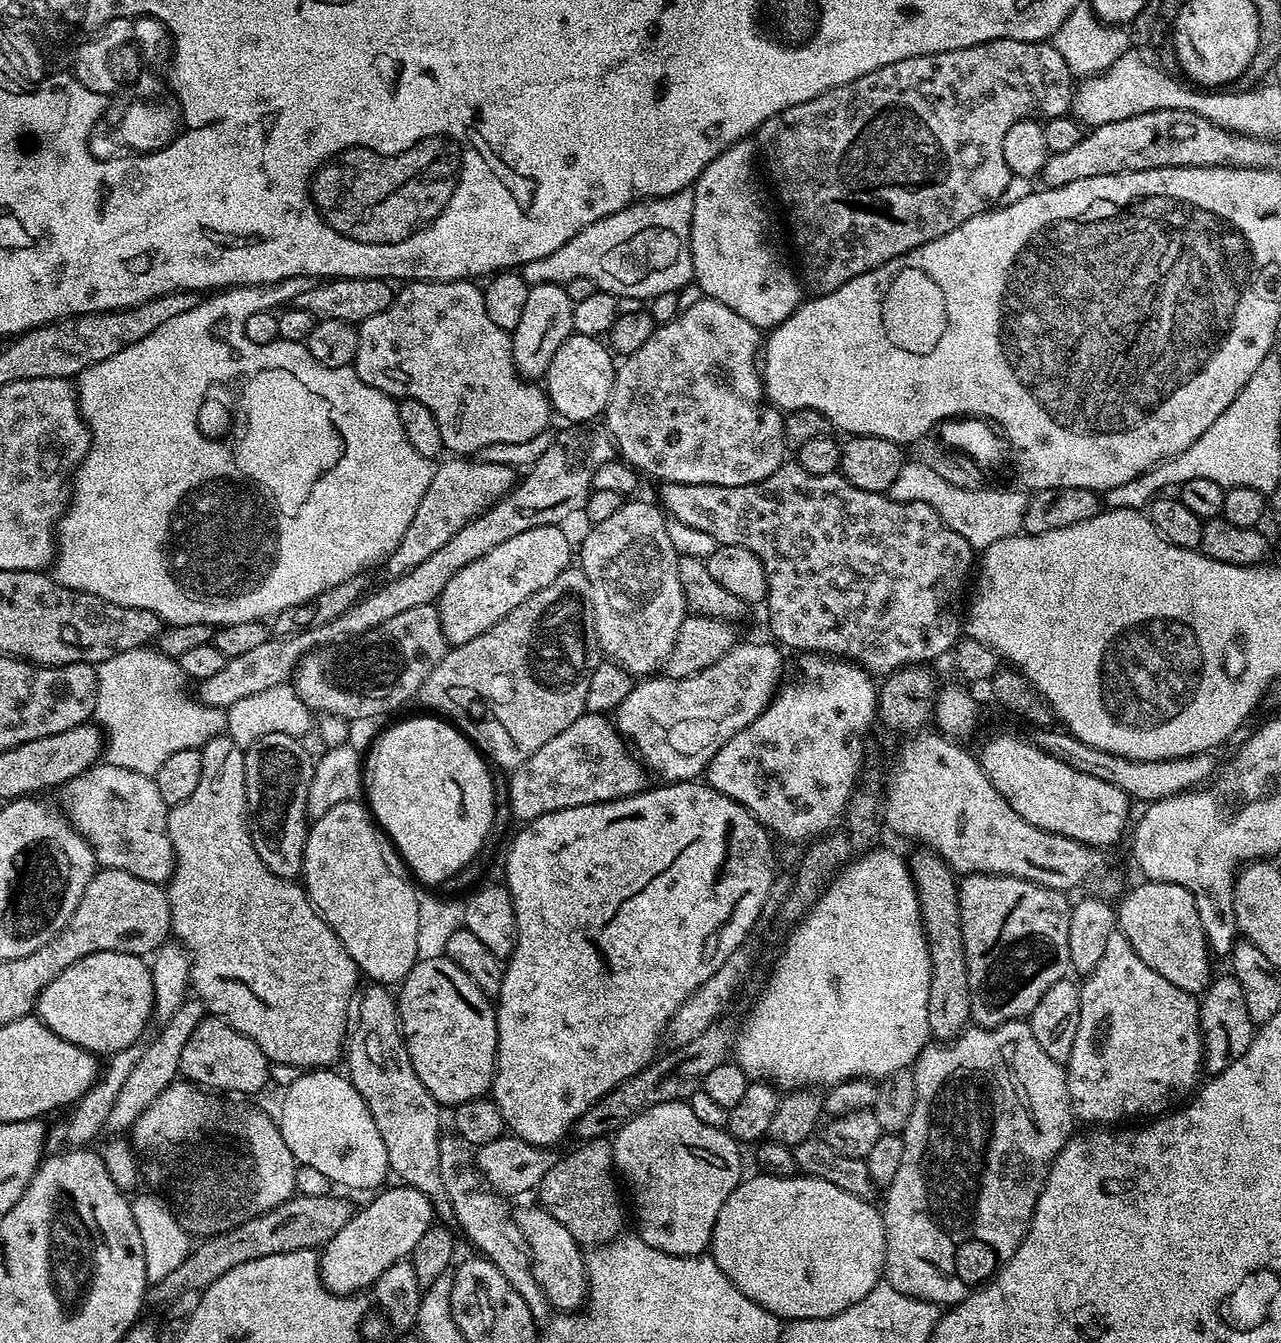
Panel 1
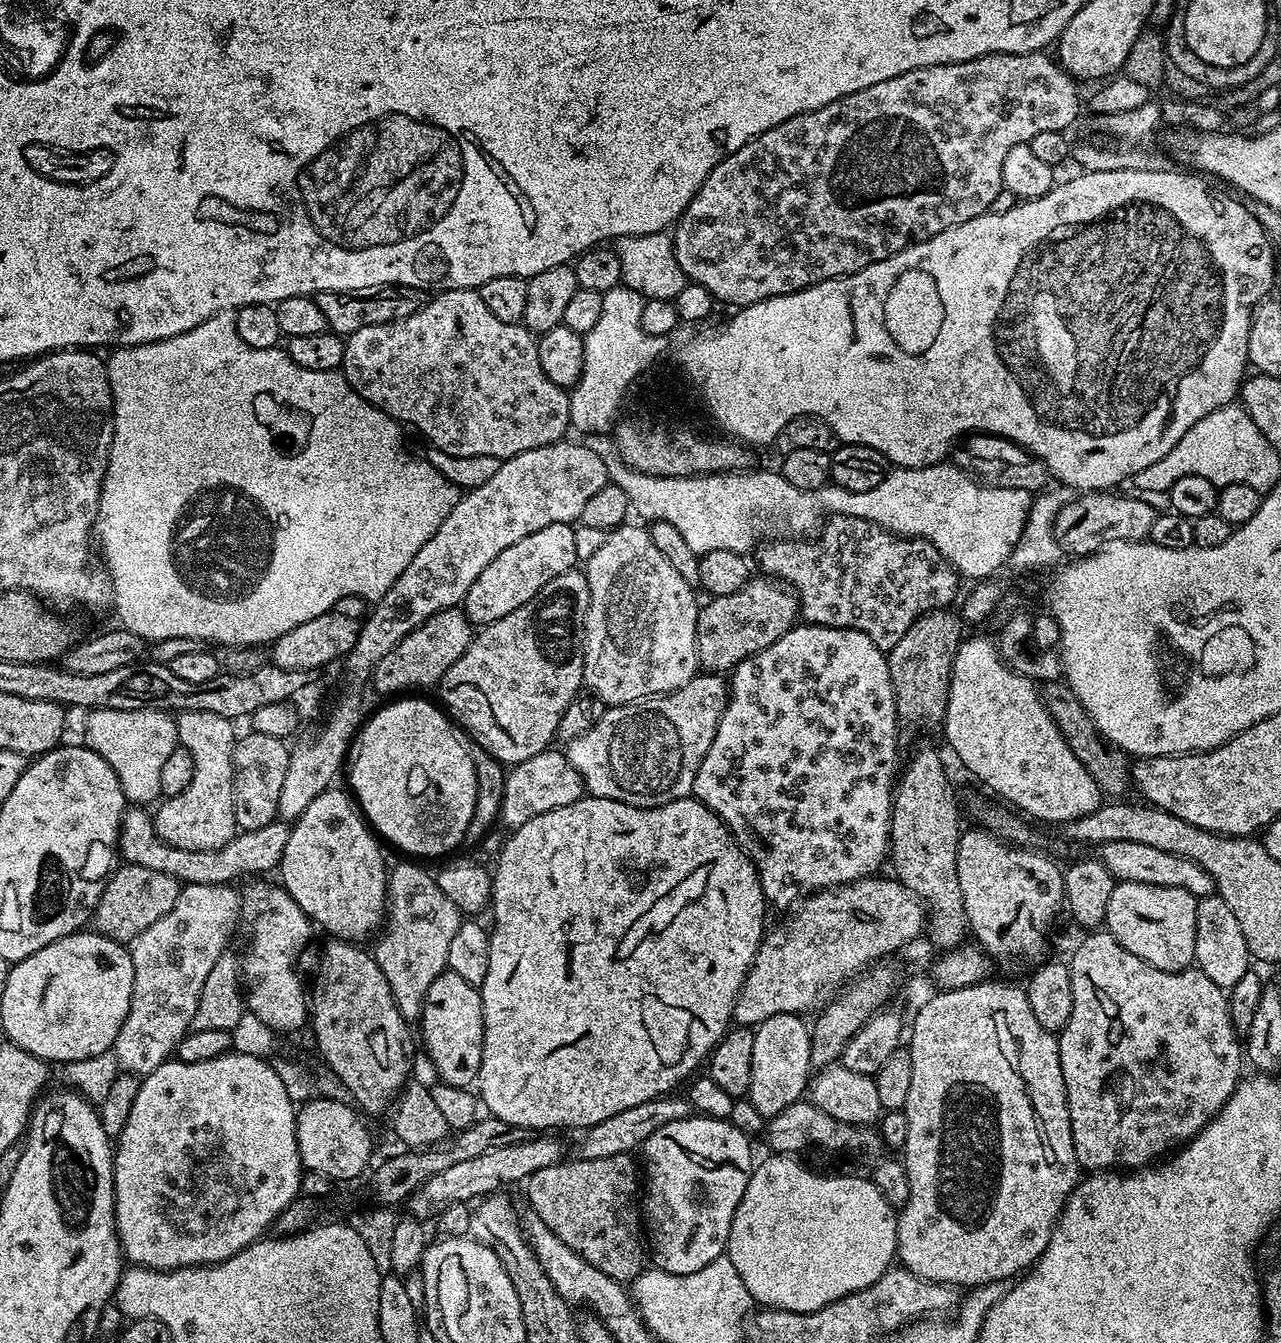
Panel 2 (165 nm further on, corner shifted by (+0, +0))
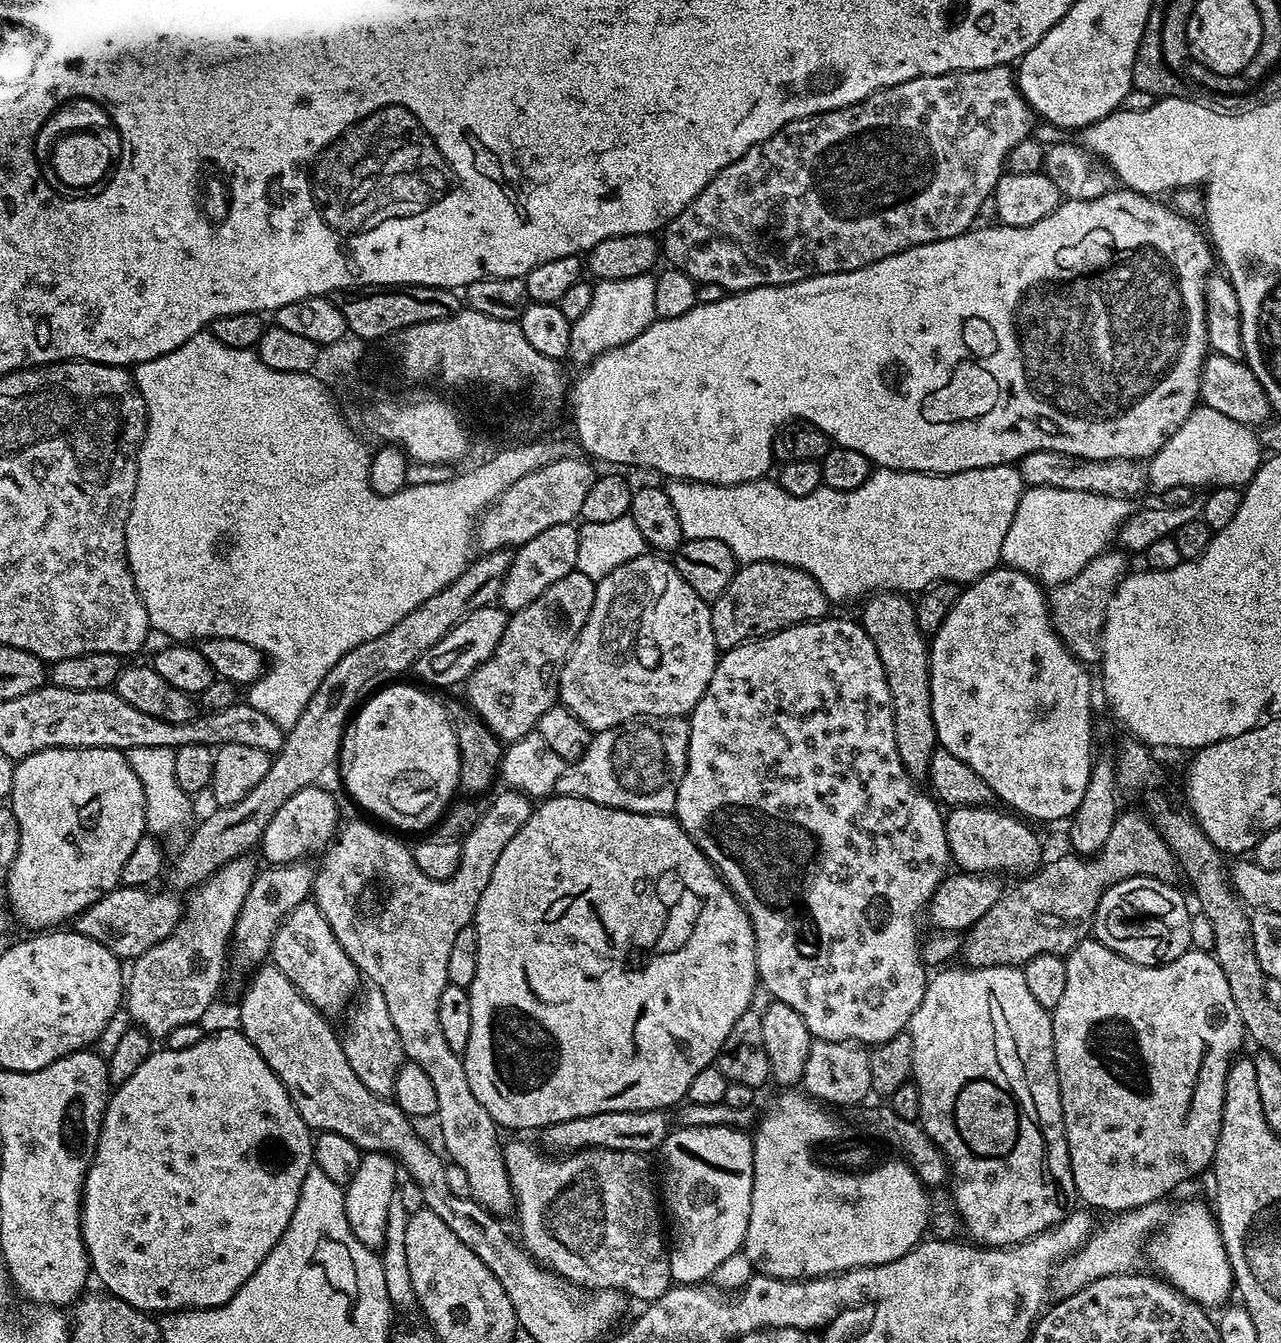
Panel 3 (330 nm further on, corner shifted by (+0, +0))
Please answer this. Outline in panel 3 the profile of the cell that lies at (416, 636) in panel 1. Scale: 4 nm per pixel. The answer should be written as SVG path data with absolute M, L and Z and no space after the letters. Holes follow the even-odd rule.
M499 606L474 610L474 614L462 618L462 622L454 626L454 630L450 630L441 640L434 642L434 646L430 646L430 650L426 650L426 654L422 654L422 658L416 660L414 672L425 680L425 685L433 684L428 685L433 689L448 688L451 684L463 685L468 675L478 666L482 666L482 662L486 662L490 654L494 654L508 625L508 617L509 613Z

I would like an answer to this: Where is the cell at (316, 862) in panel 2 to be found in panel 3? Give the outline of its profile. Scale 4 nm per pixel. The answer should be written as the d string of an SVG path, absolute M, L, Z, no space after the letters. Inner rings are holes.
M320 787L298 790L298 794L294 794L294 798L286 798L278 814L270 818L270 826L266 826L258 845L258 852L268 859L265 861L269 865L292 864L296 860L305 859L309 855L307 852L323 853L332 843L341 823L340 812L336 809L335 798Z

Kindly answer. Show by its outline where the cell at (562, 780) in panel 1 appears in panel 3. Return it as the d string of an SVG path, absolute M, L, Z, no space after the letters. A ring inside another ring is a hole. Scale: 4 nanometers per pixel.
M497 791L491 797L493 800L489 802L488 809L465 834L460 844L460 865L450 878L426 878L426 874L418 870L412 857L412 849L407 843L404 845L402 841L395 840L391 831L375 823L372 825L364 820L352 820L337 831L332 843L324 849L319 857L320 868L318 864L312 882L314 902L318 910L322 910L326 922L330 922L334 938L338 938L342 950L350 954L360 973L367 979L368 976L372 979L369 980L371 987L382 990L382 998L386 998L386 1007L390 1010L390 1019L394 1021L394 1030L398 1030L398 1038L402 1038L405 1057L411 1063L422 1066L422 1070L426 1070L430 1077L434 1095L438 1097L435 1119L440 1120L440 1140L444 1143L443 1151L446 1156L448 1151L447 1159L466 1170L472 1199L477 1200L487 1212L501 1218L507 1217L507 1212L509 1215L514 1208L512 1183L506 1170L502 1139L499 1136L501 1133L490 1114L486 1114L486 1106L482 1106L482 1102L474 1098L474 1090L470 1090L470 1082L466 1082L461 1053L450 1050L446 1038L442 1038L442 1022L438 1022L438 998L442 998L442 990L449 986L446 965L450 959L454 937L475 921L482 890L486 890L486 882L490 882L490 874L494 874L498 857L502 850L506 850L510 838L514 838L514 834L518 834L522 825L532 817L534 804L529 797L522 792L503 791Z

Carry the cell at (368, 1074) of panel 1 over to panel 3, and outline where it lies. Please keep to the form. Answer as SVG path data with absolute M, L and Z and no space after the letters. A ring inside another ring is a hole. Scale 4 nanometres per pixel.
M311 899L294 906L282 926L278 926L270 960L278 970L282 970L282 974L286 974L286 978L290 978L290 982L294 982L294 986L319 1012L329 1018L336 1018L340 1011L341 1015L361 987L362 974L354 966L350 954L342 950L338 938L334 938L334 930L330 930L330 922L326 922L322 910L318 910Z

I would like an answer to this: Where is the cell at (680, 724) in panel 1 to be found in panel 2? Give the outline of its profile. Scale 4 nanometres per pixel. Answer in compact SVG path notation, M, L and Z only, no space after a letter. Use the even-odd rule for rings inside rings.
M698 674L686 686L660 696L637 700L634 704L617 704L601 714L600 720L584 736L567 741L568 761L578 770L585 789L598 798L629 804L635 808L657 808L666 802L687 800L692 796L694 778L700 769L710 742L718 730L722 710L726 710L729 681L720 674Z

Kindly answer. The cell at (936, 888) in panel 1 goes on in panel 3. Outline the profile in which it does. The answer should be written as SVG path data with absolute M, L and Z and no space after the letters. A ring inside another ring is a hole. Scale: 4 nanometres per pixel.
M880 590L869 595L864 602L858 622L866 630L870 642L874 642L874 650L878 650L878 658L886 674L898 758L902 758L902 766L908 771L909 777L920 782L927 777L930 758L938 747L934 714L930 706L930 644L916 621L916 605L907 595Z

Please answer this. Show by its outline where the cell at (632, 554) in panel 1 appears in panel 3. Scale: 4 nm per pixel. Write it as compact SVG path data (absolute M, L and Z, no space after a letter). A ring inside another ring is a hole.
M643 554L622 563L597 583L594 606L586 618L586 626L582 626L572 653L560 672L558 700L592 734L637 718L687 717L702 694L706 694L717 659L709 601L698 598L698 594L686 586L686 578L676 572L671 559Z

